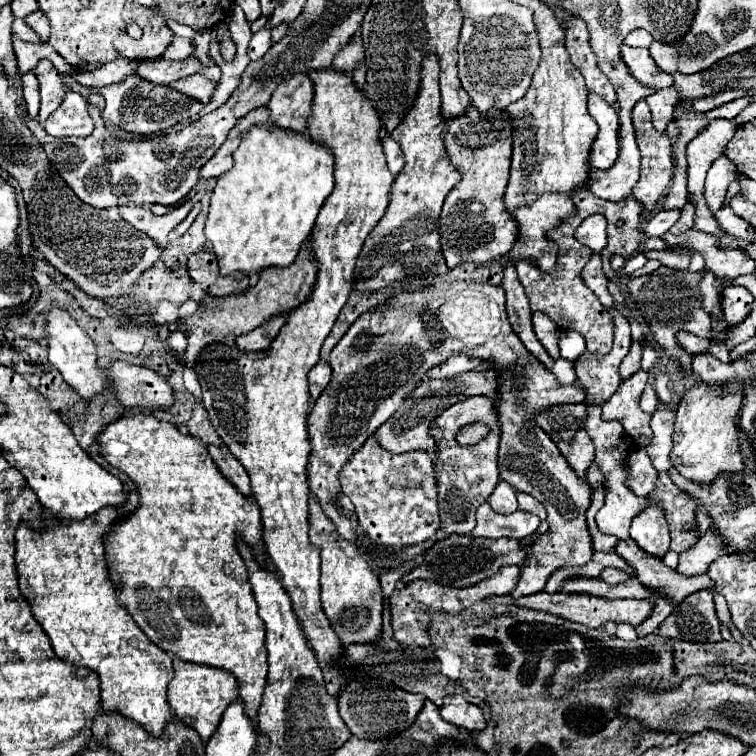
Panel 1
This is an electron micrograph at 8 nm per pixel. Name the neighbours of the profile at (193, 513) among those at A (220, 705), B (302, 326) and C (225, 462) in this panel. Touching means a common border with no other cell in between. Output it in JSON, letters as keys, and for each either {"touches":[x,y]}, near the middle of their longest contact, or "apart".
{"A":{"touches":[213,667]},"B":{"touches":[262,529]},"C":{"touches":[224,475]}}

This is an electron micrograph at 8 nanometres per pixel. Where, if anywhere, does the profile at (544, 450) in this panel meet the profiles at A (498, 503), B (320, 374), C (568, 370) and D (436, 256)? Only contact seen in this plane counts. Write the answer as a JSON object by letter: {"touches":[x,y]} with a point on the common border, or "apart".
{"A":{"touches":[509,484]},"B":{"touches":[329,380]},"C":{"touches":[556,377]},"D":{"touches":[430,283]}}

